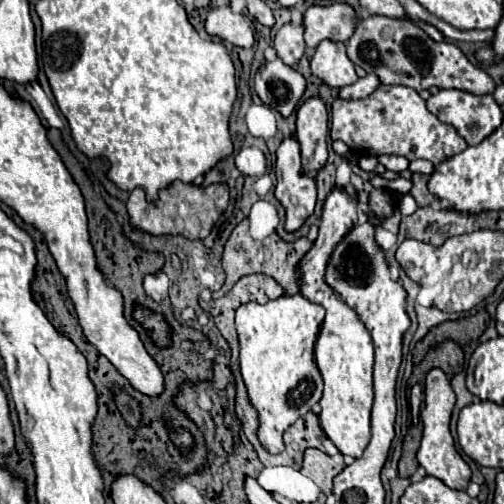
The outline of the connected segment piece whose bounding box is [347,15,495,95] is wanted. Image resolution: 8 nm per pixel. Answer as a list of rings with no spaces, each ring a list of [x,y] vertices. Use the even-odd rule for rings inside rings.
[[[383,15],[359,19],[351,39],[347,41],[347,55],[367,73],[379,75],[385,85],[407,85],[415,91],[429,87],[459,89],[473,95],[487,95],[495,91],[495,81],[483,69],[473,65],[455,43],[433,41],[409,19],[391,19]]]

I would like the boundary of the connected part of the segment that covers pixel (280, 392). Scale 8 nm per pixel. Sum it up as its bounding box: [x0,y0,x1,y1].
[235,293,325,453]

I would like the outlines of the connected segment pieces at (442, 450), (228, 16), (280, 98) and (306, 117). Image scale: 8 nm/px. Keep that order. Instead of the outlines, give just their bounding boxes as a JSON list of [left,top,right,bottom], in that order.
[[417,369,471,489],[205,7,255,47],[253,59,307,117],[295,97,327,177]]

